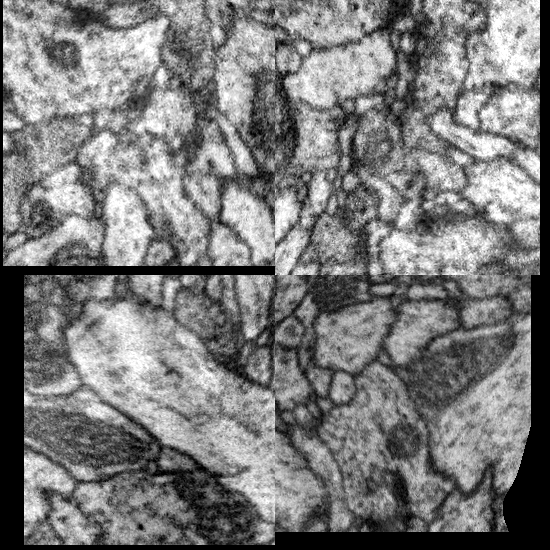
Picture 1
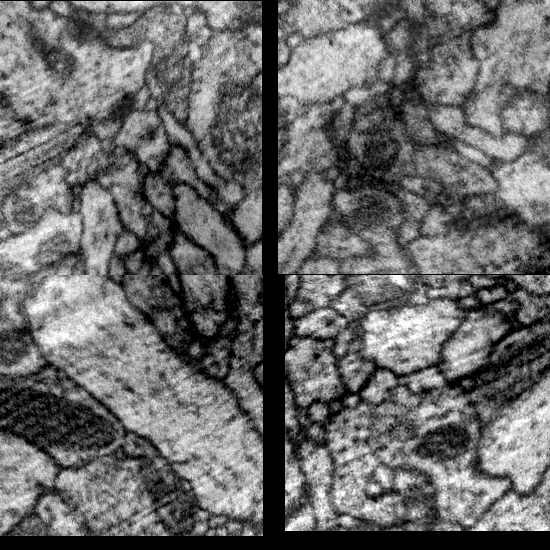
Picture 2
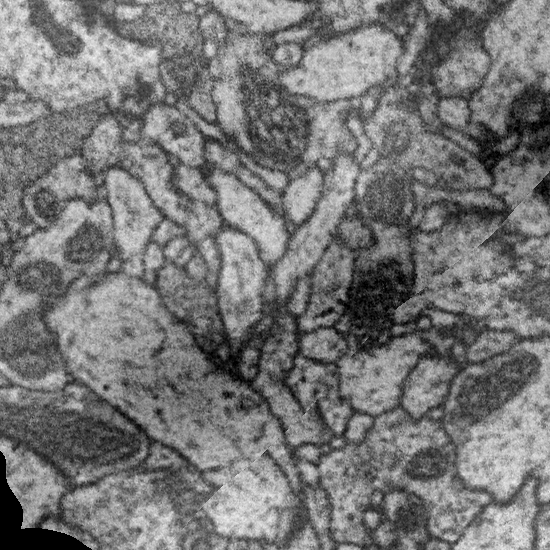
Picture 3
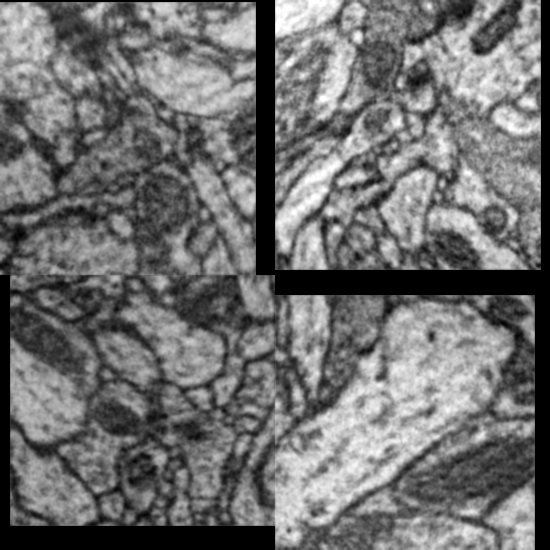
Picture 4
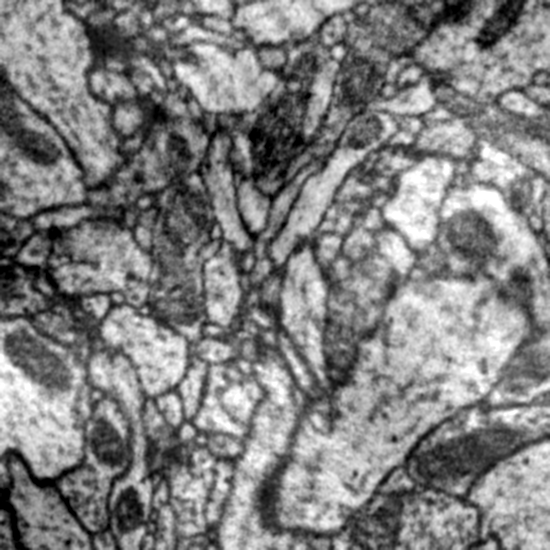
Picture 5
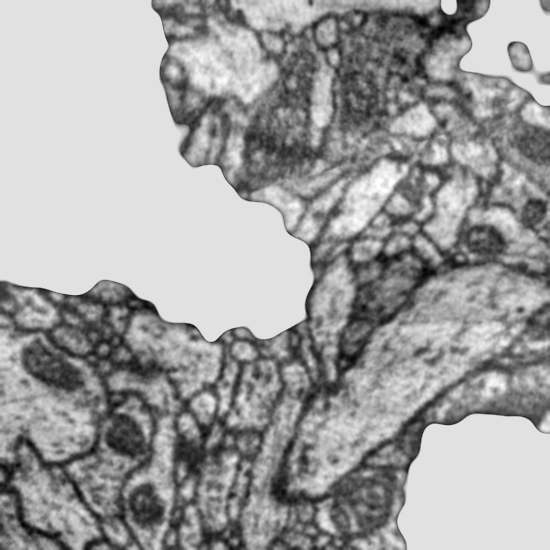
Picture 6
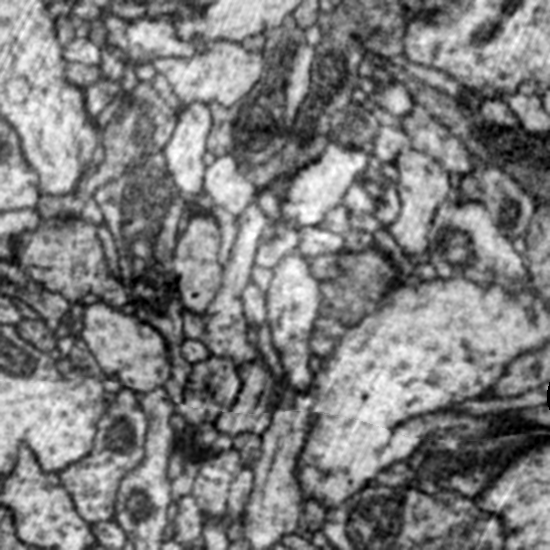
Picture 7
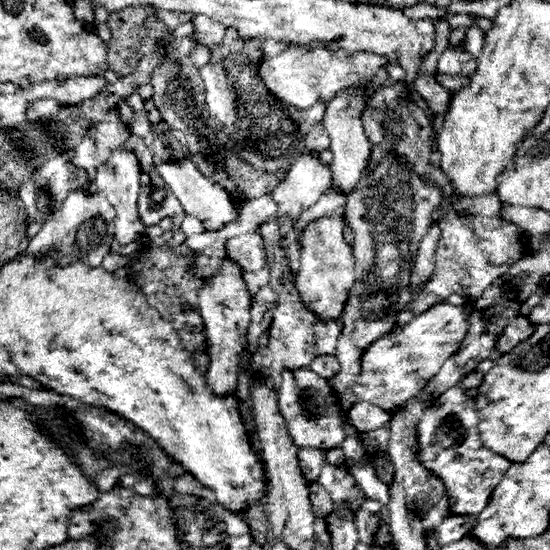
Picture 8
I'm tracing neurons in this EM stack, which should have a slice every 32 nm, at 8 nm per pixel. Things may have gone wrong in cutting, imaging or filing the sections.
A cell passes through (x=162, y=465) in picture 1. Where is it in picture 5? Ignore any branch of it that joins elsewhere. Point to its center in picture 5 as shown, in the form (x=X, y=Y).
(x=399, y=480)

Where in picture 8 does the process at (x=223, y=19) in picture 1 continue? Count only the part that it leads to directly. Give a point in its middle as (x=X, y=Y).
(x=207, y=33)

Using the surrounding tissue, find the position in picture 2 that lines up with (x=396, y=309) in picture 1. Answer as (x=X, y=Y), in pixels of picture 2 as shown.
(x=459, y=314)

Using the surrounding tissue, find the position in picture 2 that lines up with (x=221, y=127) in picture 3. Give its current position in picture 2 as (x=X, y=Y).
(x=190, y=133)

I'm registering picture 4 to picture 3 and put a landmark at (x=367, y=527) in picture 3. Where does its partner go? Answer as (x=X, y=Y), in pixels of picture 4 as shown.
(x=183, y=482)

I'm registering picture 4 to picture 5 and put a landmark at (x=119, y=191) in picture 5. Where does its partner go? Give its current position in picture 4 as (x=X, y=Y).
(x=87, y=180)

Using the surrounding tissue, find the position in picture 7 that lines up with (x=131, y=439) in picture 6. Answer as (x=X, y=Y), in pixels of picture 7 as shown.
(x=126, y=440)

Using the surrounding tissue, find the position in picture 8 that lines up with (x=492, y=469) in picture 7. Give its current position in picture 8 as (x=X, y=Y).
(x=75, y=458)

